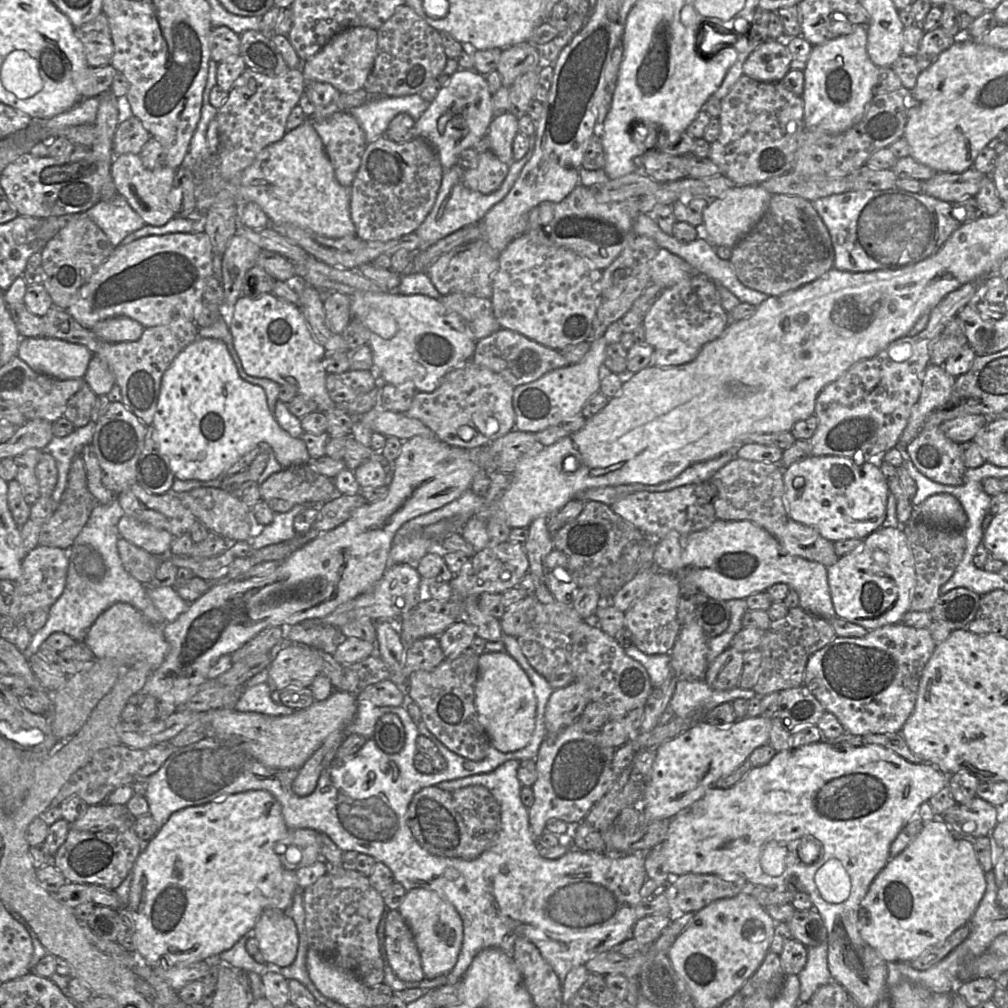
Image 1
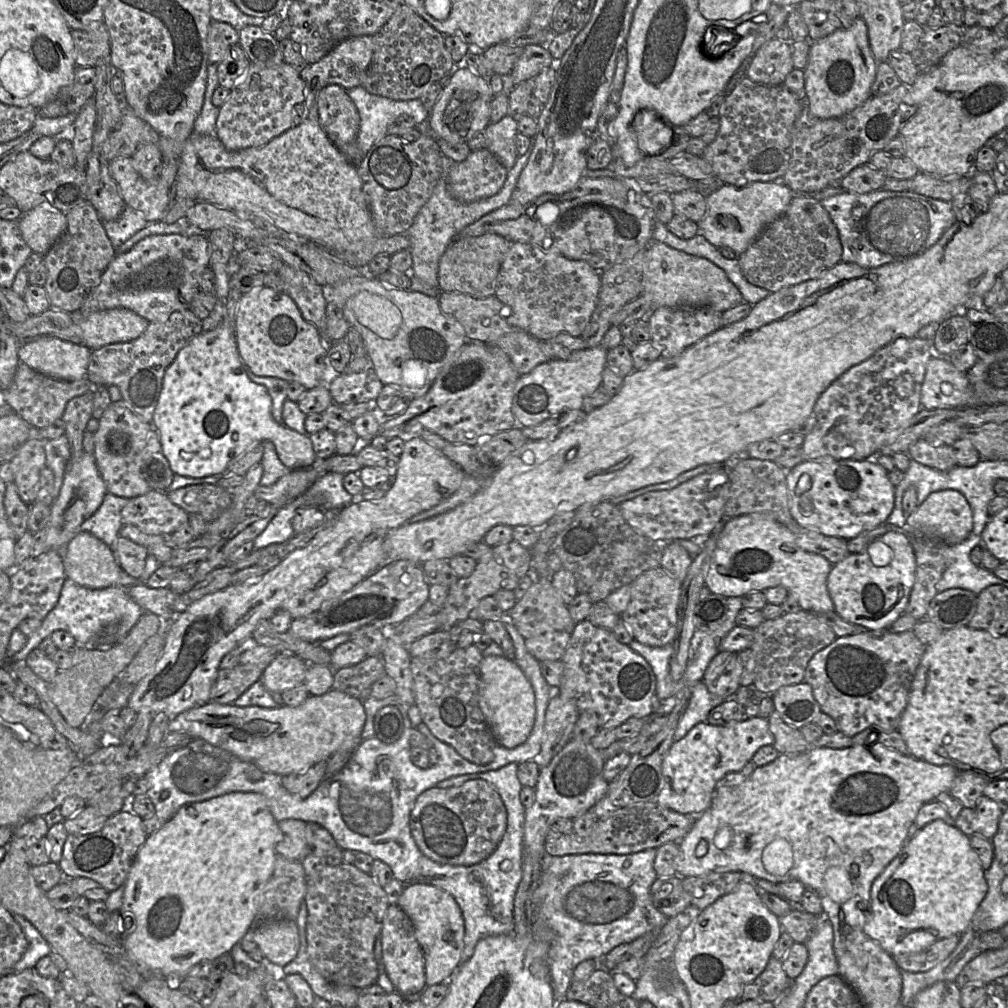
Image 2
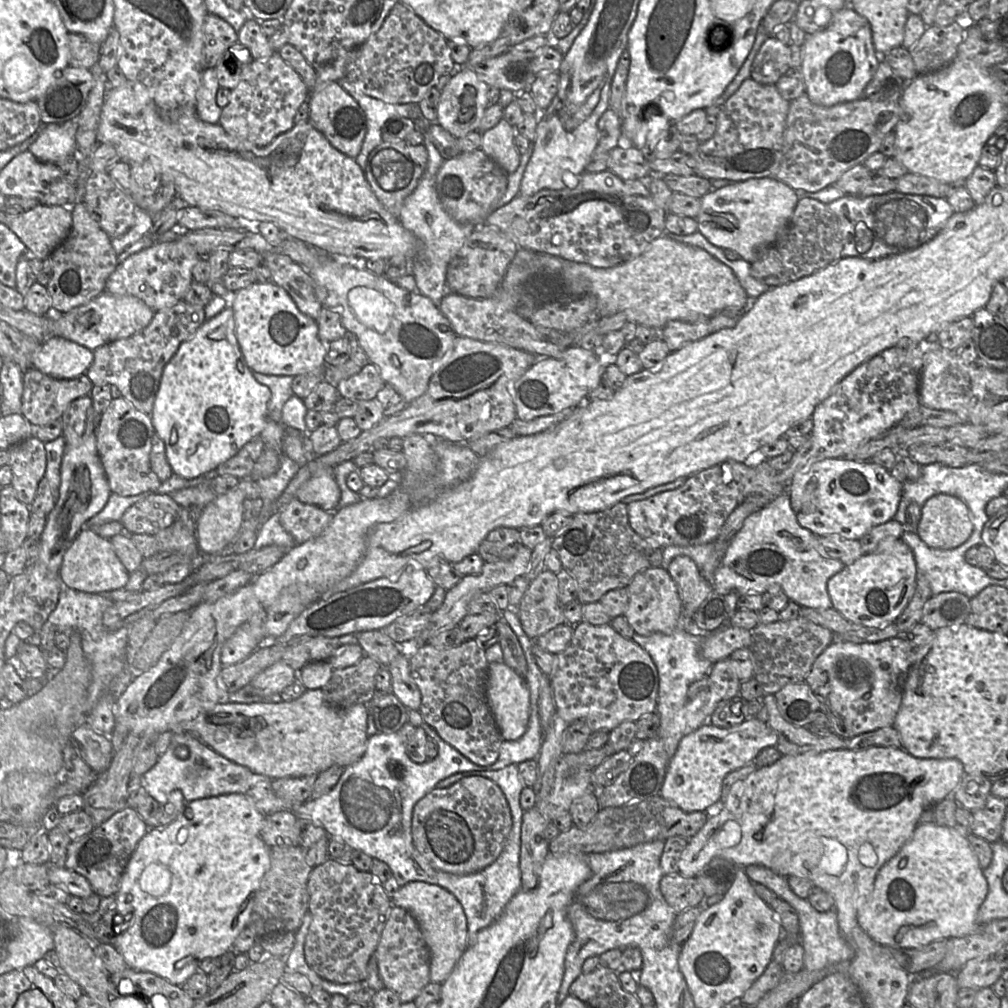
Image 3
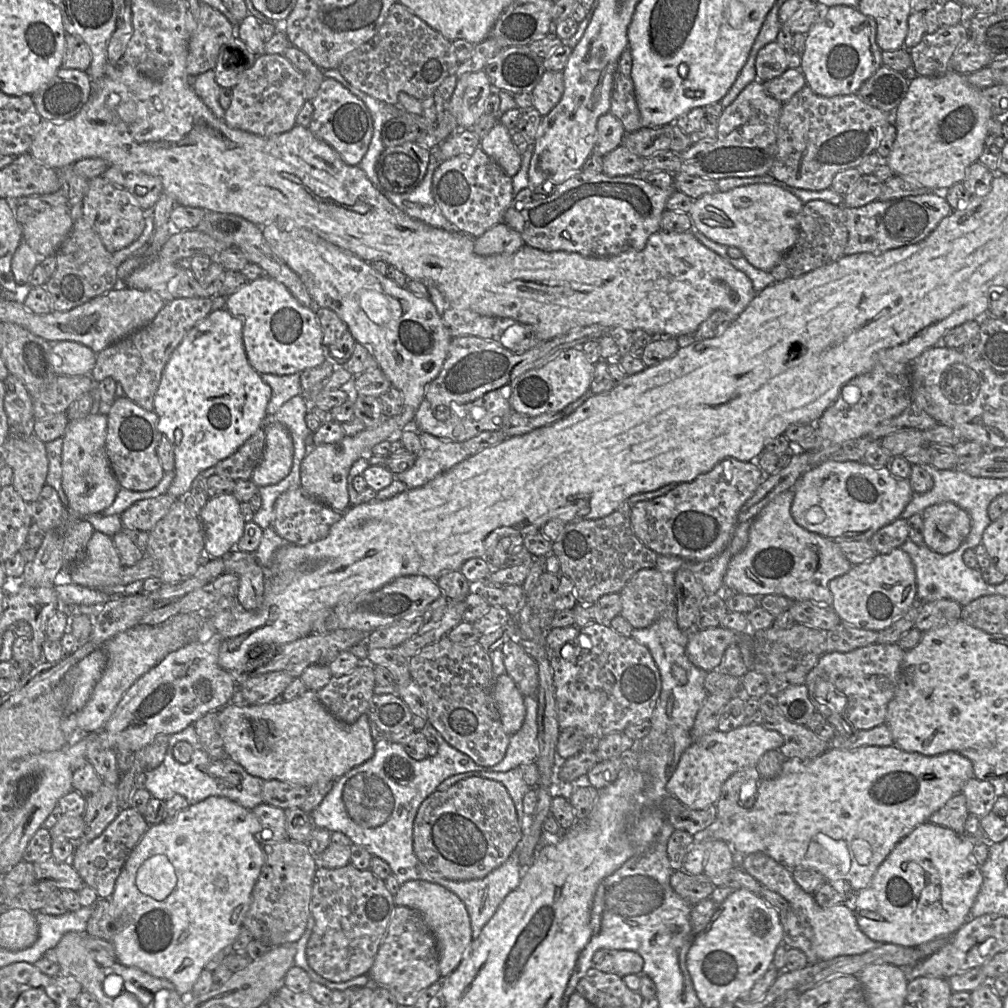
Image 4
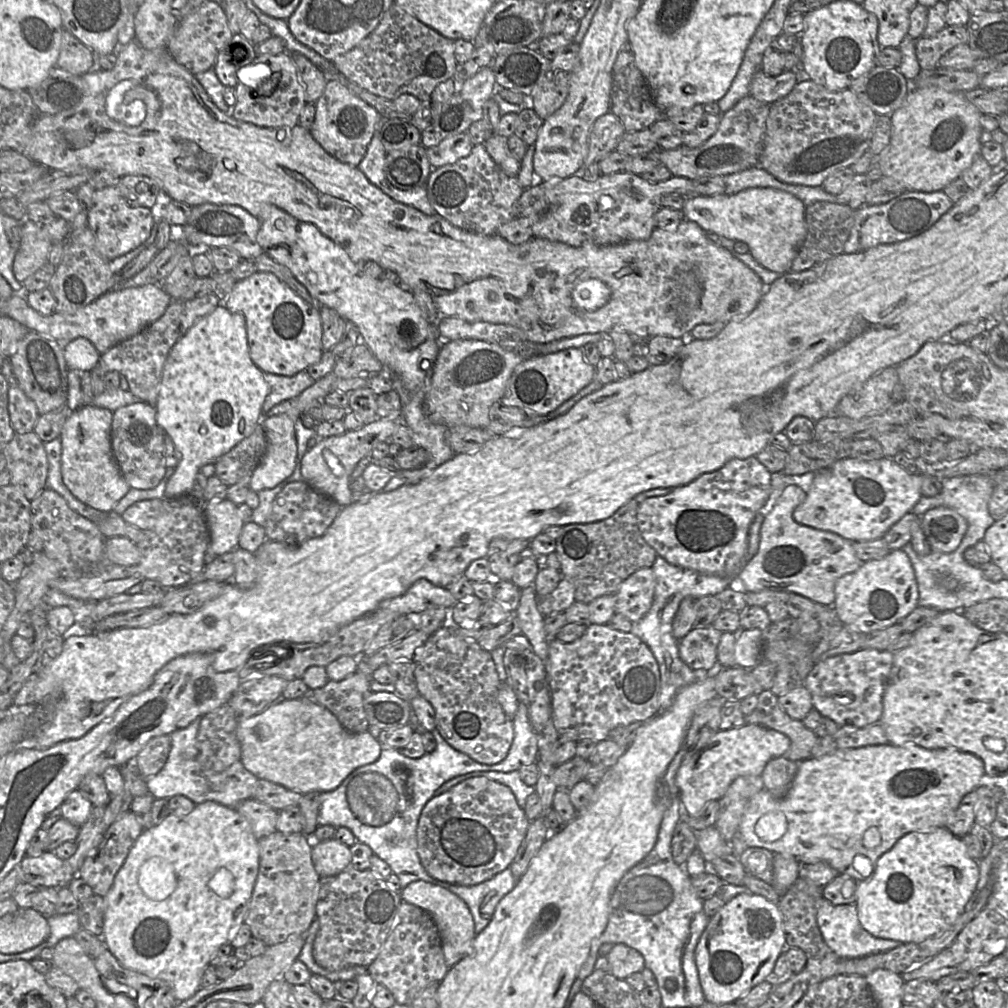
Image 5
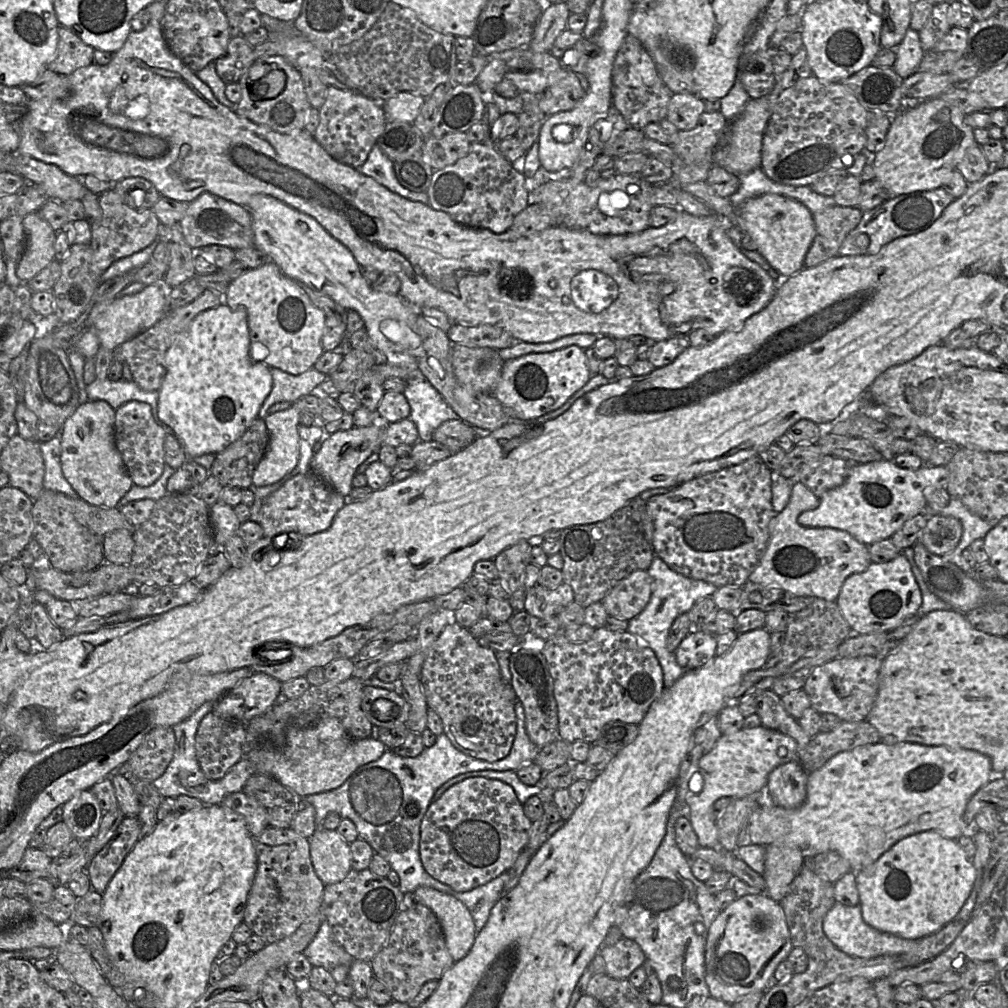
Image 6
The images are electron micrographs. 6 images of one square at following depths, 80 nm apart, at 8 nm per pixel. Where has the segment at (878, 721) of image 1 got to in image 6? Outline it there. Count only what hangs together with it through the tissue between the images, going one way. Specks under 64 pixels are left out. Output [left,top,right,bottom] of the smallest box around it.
[803,656,882,722]

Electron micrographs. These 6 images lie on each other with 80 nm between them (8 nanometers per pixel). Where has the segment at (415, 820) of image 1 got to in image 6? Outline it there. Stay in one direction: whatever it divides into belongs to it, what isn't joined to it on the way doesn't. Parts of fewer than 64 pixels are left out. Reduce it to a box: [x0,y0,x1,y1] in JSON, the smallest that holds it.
[420,777,532,892]

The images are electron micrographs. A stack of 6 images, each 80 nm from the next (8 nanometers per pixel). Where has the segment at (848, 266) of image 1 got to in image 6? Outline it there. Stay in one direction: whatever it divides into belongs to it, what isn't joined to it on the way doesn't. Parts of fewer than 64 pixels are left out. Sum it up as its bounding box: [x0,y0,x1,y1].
[838,187,955,255]

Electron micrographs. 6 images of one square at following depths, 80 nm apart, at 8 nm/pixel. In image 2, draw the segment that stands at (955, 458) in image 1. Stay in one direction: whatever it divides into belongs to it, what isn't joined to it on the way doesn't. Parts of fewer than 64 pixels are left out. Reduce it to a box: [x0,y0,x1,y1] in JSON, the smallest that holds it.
[907,439,956,471]

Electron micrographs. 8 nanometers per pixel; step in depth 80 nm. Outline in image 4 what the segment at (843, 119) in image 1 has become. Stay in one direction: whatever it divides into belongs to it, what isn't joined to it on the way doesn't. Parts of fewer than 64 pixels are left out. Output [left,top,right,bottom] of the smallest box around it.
[800,5,883,97]

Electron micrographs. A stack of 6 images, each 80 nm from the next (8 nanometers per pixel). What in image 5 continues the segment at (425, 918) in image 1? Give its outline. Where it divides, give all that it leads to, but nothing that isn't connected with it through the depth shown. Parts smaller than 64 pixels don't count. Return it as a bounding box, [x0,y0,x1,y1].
[400,880,475,968]

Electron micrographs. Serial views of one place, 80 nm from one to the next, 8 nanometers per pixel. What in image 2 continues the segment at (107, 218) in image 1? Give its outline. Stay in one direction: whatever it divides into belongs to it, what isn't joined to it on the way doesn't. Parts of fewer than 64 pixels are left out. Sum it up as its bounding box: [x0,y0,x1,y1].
[102,205,148,249]

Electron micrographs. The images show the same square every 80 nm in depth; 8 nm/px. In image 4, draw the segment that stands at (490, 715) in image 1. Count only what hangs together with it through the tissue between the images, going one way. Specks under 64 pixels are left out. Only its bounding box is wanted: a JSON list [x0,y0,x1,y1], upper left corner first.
[493,673,526,736]

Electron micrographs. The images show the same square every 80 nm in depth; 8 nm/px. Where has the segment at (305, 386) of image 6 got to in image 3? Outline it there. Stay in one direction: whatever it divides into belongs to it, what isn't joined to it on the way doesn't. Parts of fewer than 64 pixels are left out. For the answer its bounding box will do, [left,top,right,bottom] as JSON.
[252,371,293,424]

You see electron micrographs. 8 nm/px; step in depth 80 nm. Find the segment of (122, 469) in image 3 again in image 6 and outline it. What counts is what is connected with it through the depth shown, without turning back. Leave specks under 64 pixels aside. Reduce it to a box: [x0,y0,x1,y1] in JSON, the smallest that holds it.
[115,400,166,485]

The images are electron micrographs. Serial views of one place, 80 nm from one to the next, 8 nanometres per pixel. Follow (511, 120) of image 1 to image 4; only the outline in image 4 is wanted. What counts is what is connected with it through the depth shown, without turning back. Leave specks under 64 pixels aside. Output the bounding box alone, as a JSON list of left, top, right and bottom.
[480,122,521,177]

